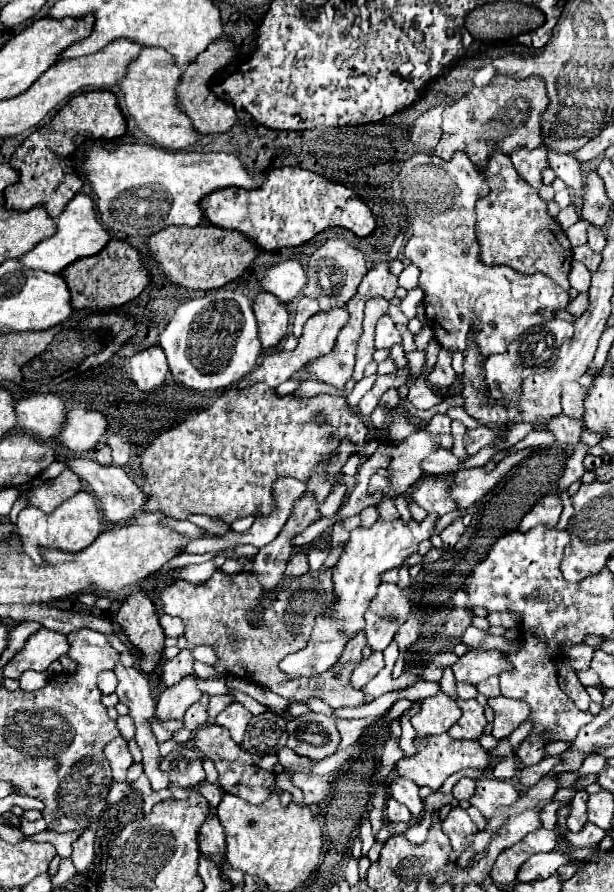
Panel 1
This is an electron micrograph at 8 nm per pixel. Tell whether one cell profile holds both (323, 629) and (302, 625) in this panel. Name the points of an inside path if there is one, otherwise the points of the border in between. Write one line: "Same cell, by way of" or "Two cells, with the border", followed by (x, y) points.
Two cells, with the border (333, 591), (335, 602), (316, 616), (308, 643), (302, 650), (287, 655), (283, 660)

